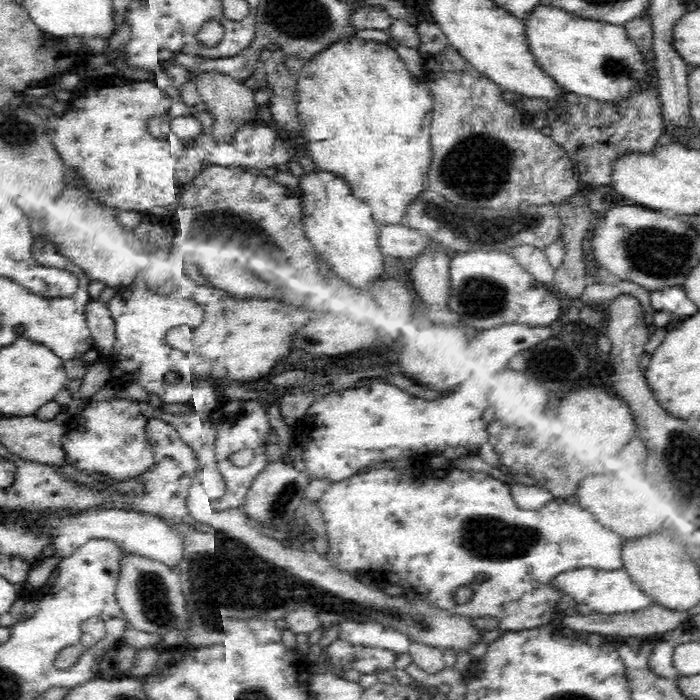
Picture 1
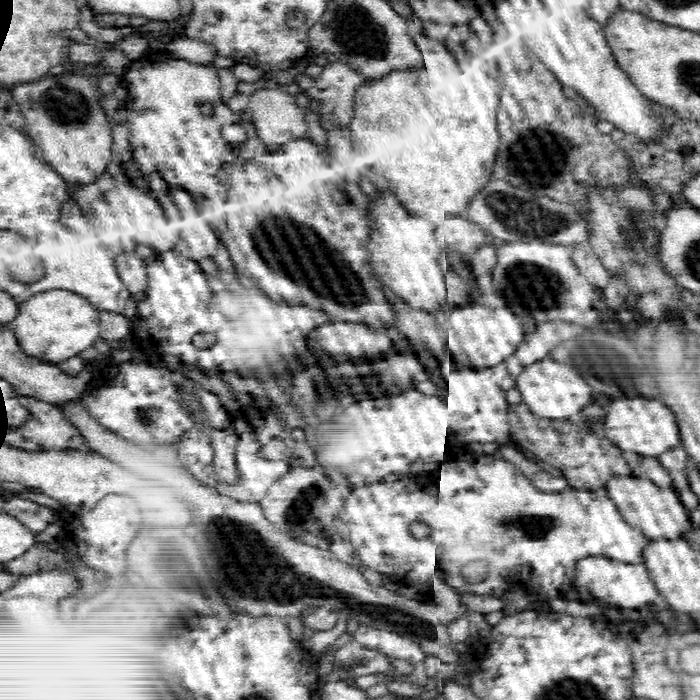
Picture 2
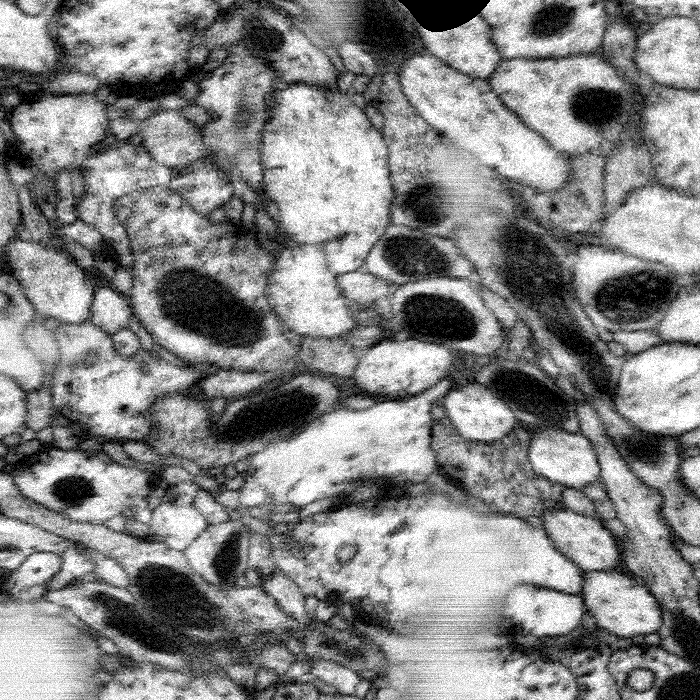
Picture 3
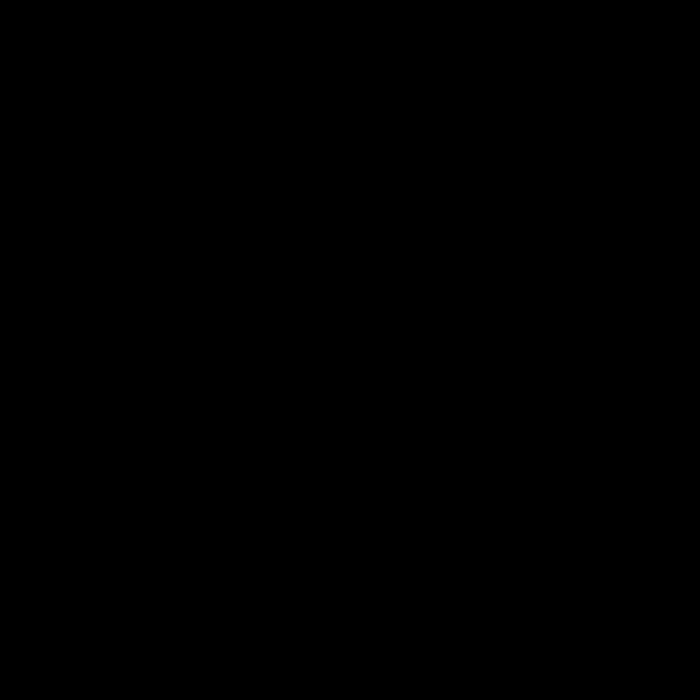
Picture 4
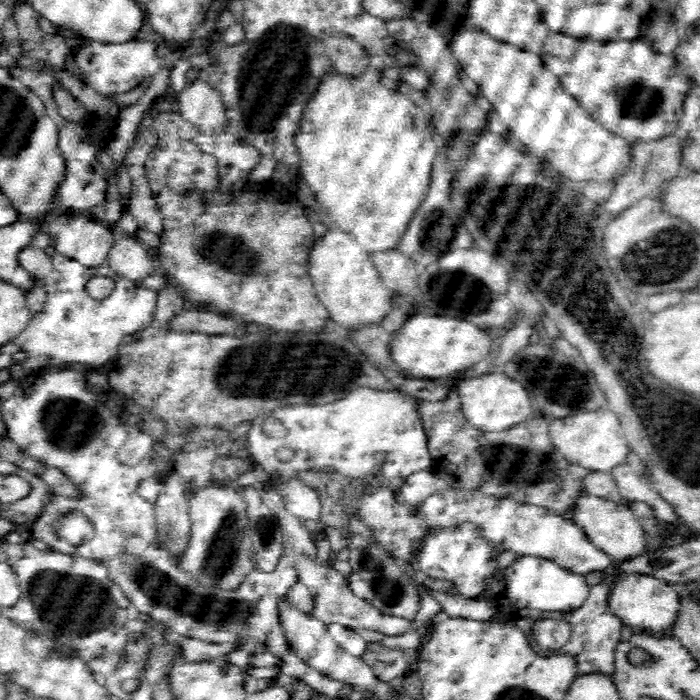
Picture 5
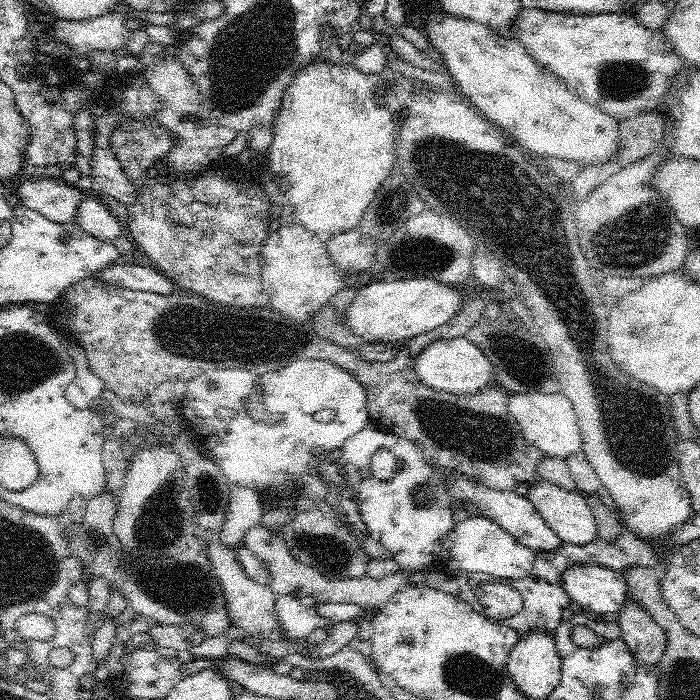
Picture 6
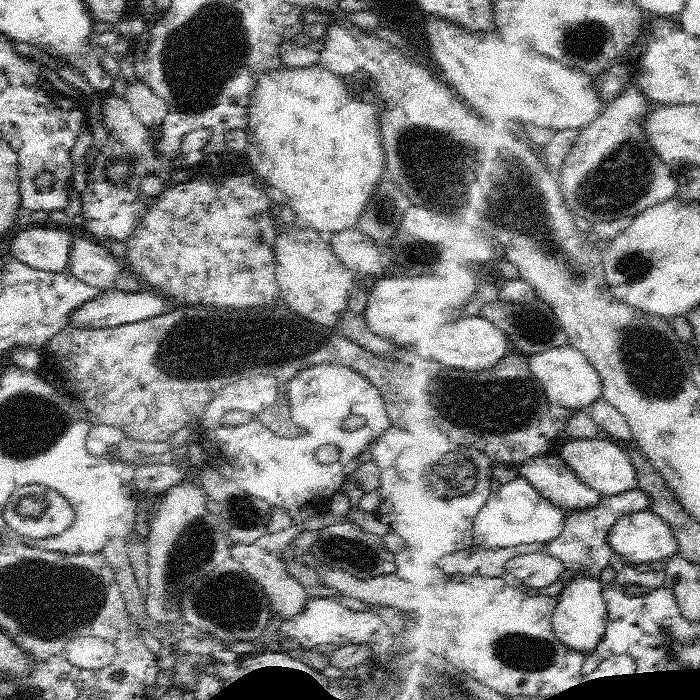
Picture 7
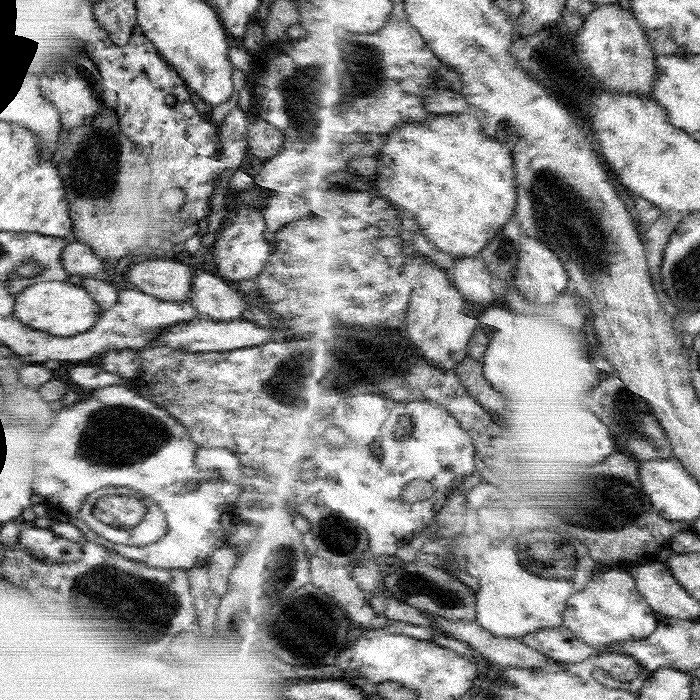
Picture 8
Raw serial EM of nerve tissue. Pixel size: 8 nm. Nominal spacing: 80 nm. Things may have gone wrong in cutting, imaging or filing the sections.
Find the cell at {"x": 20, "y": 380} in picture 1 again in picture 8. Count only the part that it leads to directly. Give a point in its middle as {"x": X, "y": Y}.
{"x": 59, "y": 310}

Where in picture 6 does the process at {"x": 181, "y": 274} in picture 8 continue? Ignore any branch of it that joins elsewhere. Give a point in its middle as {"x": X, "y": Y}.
{"x": 56, "y": 201}

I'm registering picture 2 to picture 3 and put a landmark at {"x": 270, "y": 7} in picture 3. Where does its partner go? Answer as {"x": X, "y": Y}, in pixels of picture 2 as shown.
{"x": 374, "y": 8}

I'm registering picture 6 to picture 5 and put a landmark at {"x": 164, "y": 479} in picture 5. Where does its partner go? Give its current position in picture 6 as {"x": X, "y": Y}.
{"x": 109, "y": 423}

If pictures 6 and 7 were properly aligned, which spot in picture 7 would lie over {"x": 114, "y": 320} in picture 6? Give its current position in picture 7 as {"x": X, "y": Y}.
{"x": 118, "y": 359}

